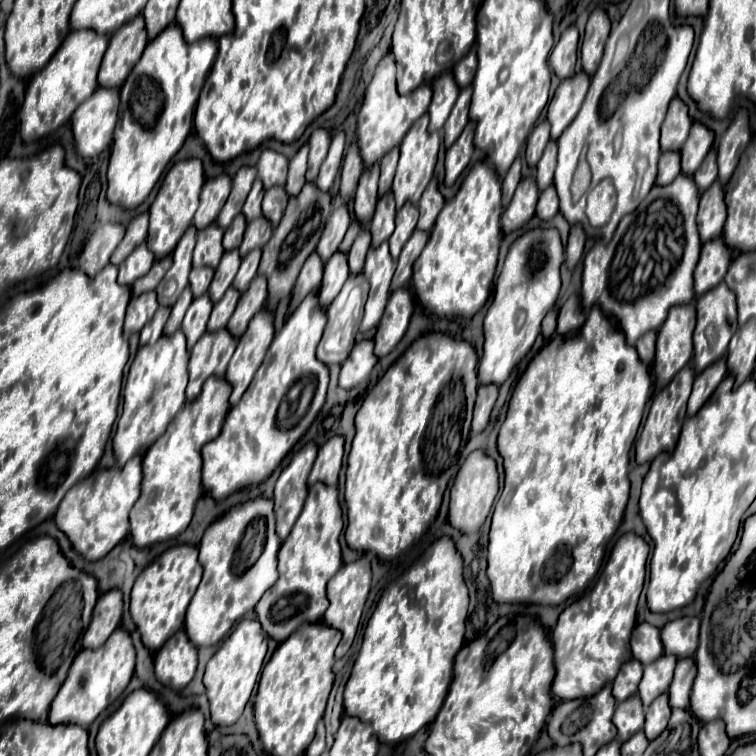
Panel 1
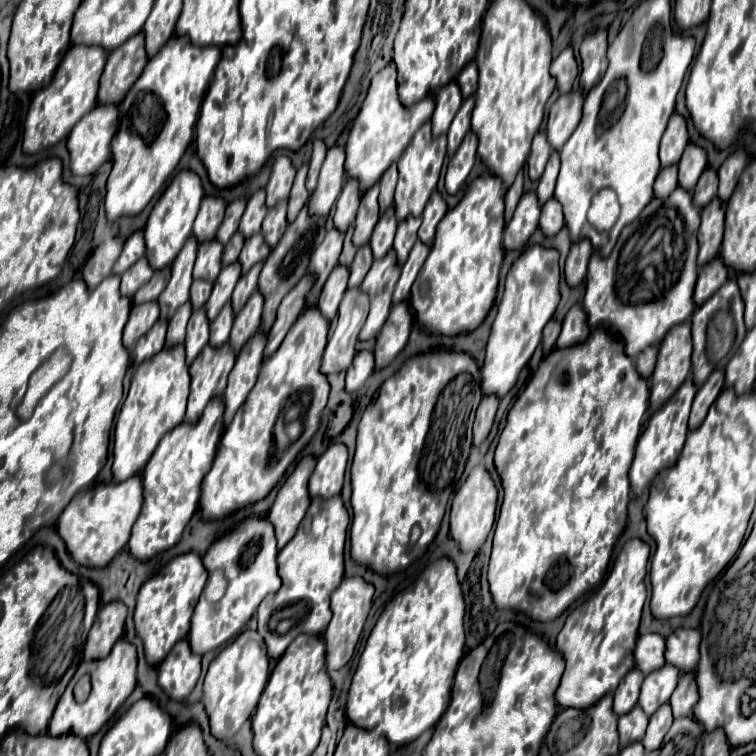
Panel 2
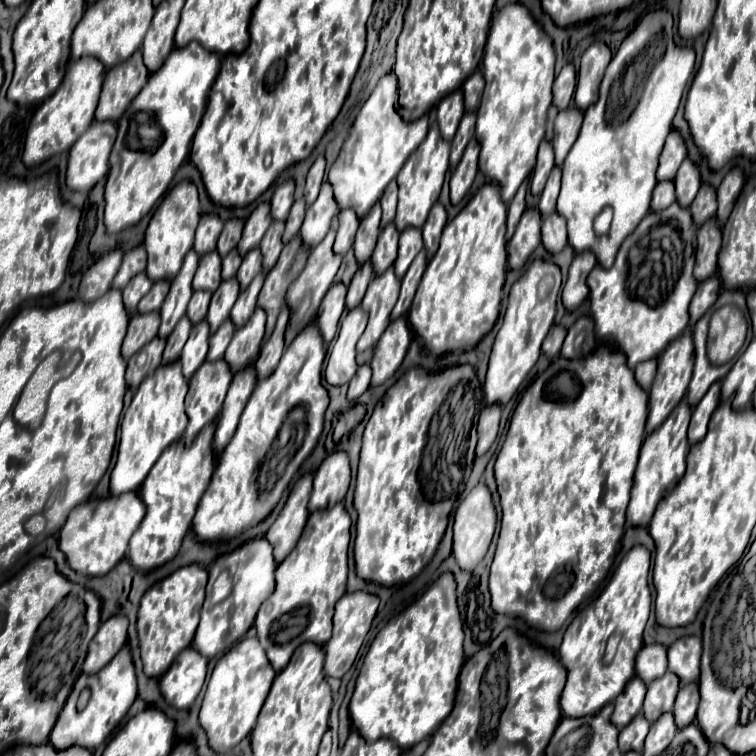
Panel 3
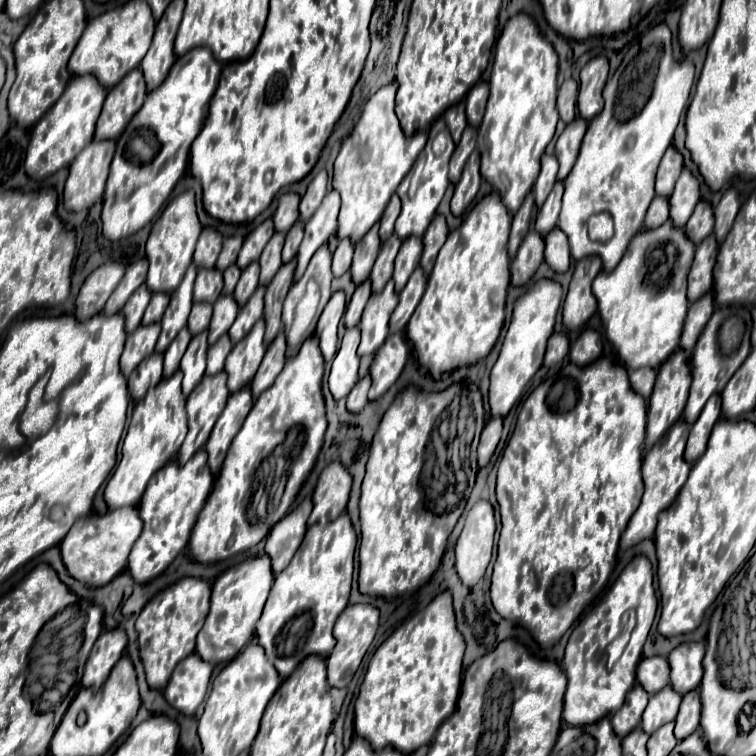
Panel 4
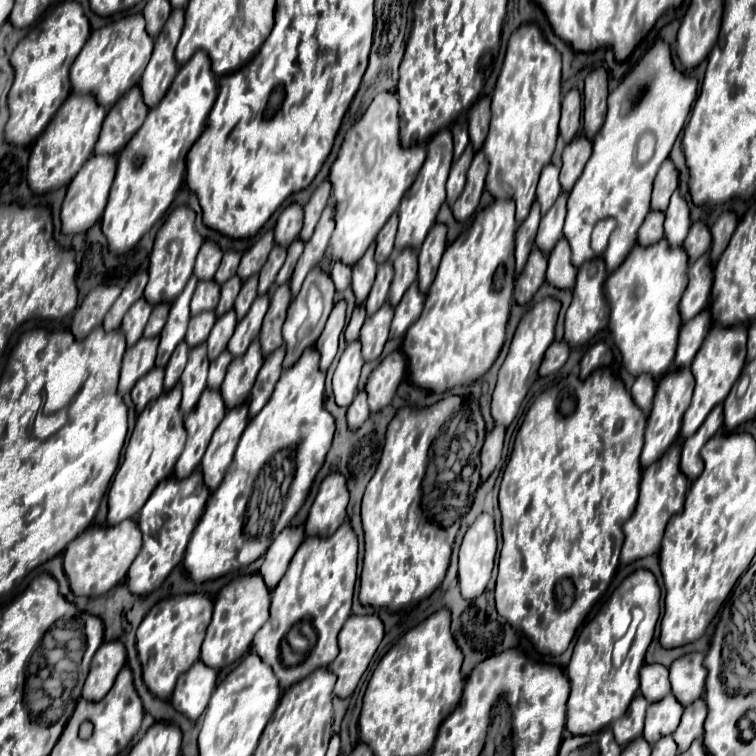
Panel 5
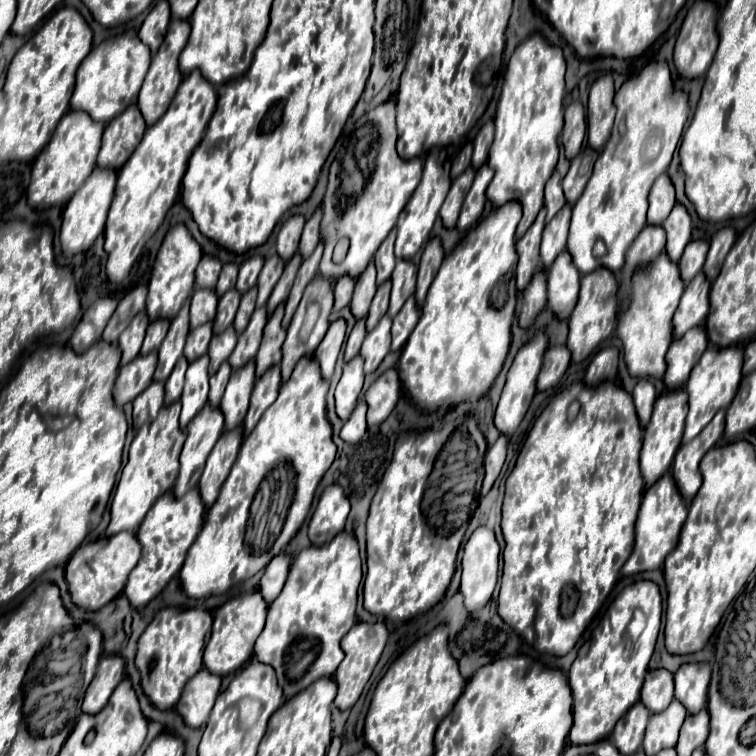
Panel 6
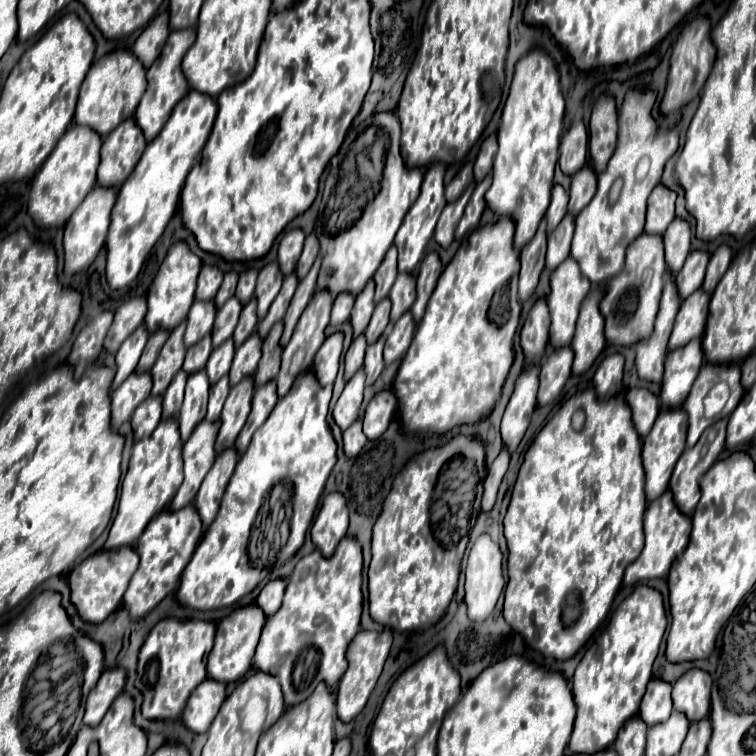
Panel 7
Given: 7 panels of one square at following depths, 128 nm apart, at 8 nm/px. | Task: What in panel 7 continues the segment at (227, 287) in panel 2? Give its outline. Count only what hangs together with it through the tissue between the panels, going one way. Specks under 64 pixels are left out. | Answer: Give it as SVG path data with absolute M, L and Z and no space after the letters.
M226 340L220 348L216 348L210 354L210 360L206 364L206 374L208 374L210 386L214 386L224 374L228 374L232 358L234 358L234 342L232 340Z

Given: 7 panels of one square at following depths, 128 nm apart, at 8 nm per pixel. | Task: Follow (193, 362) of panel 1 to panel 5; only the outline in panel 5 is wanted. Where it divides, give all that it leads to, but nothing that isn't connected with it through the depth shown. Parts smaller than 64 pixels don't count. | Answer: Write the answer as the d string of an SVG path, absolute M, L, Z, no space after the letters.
M206 388L204 396L200 398L200 404L196 404L196 408L184 420L184 426L188 430L188 442L174 468L174 476L178 480L188 478L200 466L208 442L218 424L222 422L224 414L226 408L220 392L212 392Z

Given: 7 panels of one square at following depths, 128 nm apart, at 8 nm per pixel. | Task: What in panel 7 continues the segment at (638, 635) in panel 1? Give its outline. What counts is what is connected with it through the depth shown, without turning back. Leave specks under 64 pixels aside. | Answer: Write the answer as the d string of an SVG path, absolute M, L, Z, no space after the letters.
M650 680L648 688L646 688L646 694L642 698L642 704L640 704L640 712L638 712L638 716L648 726L666 722L670 718L670 714L672 714L670 692L672 692L672 686L668 682Z

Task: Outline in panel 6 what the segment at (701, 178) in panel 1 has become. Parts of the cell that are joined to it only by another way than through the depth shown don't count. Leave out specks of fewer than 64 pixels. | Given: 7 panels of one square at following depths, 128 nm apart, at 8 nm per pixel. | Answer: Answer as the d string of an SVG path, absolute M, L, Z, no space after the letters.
M696 240L696 242L688 244L688 248L684 250L684 256L678 264L680 266L680 278L684 280L684 284L688 284L698 272L702 272L706 254L708 254L708 242Z

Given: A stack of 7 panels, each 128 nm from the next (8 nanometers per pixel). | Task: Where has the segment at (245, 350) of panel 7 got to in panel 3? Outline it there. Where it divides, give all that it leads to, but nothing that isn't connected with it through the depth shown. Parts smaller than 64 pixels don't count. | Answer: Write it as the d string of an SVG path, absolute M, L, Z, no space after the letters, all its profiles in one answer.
M264 274L256 276L256 280L252 280L252 284L244 292L240 292L240 296L232 308L232 316L230 316L230 320L234 322L236 328L242 328L250 320L250 316L254 314L256 298L258 298L262 284L264 284Z

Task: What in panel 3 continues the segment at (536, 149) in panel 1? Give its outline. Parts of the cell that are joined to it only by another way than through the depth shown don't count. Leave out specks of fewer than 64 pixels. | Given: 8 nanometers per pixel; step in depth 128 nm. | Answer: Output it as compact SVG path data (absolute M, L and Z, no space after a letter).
M542 142L540 150L538 150L538 162L536 168L532 172L532 180L530 180L530 188L534 196L540 196L544 190L544 184L550 176L550 170L554 168L554 152L552 152L552 144L550 142Z

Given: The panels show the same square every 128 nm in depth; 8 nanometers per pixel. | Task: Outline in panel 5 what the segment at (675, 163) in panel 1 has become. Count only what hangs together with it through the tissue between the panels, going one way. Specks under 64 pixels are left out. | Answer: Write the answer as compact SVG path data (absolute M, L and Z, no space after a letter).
M650 212L638 230L638 244L652 246L664 238L664 214Z

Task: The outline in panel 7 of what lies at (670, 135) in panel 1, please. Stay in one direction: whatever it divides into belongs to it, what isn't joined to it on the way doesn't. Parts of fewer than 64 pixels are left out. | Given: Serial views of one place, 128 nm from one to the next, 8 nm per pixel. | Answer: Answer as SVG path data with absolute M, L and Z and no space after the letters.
M658 184L648 200L648 214L646 214L646 234L664 234L668 224L674 220L674 202L676 194L666 186Z

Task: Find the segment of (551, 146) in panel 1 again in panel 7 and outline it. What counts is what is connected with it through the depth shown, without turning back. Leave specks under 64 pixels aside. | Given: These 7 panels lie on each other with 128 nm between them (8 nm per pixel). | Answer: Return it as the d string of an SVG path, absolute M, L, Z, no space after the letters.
M568 214L568 216L564 216L564 220L556 228L556 232L552 232L548 236L548 254L546 254L548 270L556 270L558 264L562 264L570 256L572 234L574 234L574 218Z

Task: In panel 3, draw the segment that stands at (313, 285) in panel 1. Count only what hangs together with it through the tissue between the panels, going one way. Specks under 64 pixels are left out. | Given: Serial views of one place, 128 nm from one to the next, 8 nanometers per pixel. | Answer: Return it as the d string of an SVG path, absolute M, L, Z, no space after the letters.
M282 308L280 316L278 316L278 322L276 322L276 328L274 328L274 334L262 346L262 352L260 352L260 356L254 364L258 380L268 378L276 370L276 366L278 366L282 354L284 354L284 330L286 330L288 320L290 320L290 312L288 312L288 308Z

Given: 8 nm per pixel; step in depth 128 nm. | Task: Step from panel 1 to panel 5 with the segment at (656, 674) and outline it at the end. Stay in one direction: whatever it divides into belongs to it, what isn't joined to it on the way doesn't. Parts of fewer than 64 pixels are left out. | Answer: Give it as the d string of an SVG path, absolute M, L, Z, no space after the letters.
M668 694L664 700L650 704L648 706L648 716L646 716L646 726L644 726L644 738L652 746L664 736L672 736L680 724L682 718L682 704Z

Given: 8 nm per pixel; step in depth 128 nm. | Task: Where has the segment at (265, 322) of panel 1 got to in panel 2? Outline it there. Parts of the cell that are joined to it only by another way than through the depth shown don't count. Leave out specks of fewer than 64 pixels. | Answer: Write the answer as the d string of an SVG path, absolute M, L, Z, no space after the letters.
M258 332L248 340L248 344L242 348L242 352L236 358L236 366L230 372L228 388L224 392L224 426L228 426L236 414L236 410L244 404L248 392L254 388L260 364L264 358L264 346L266 338Z

